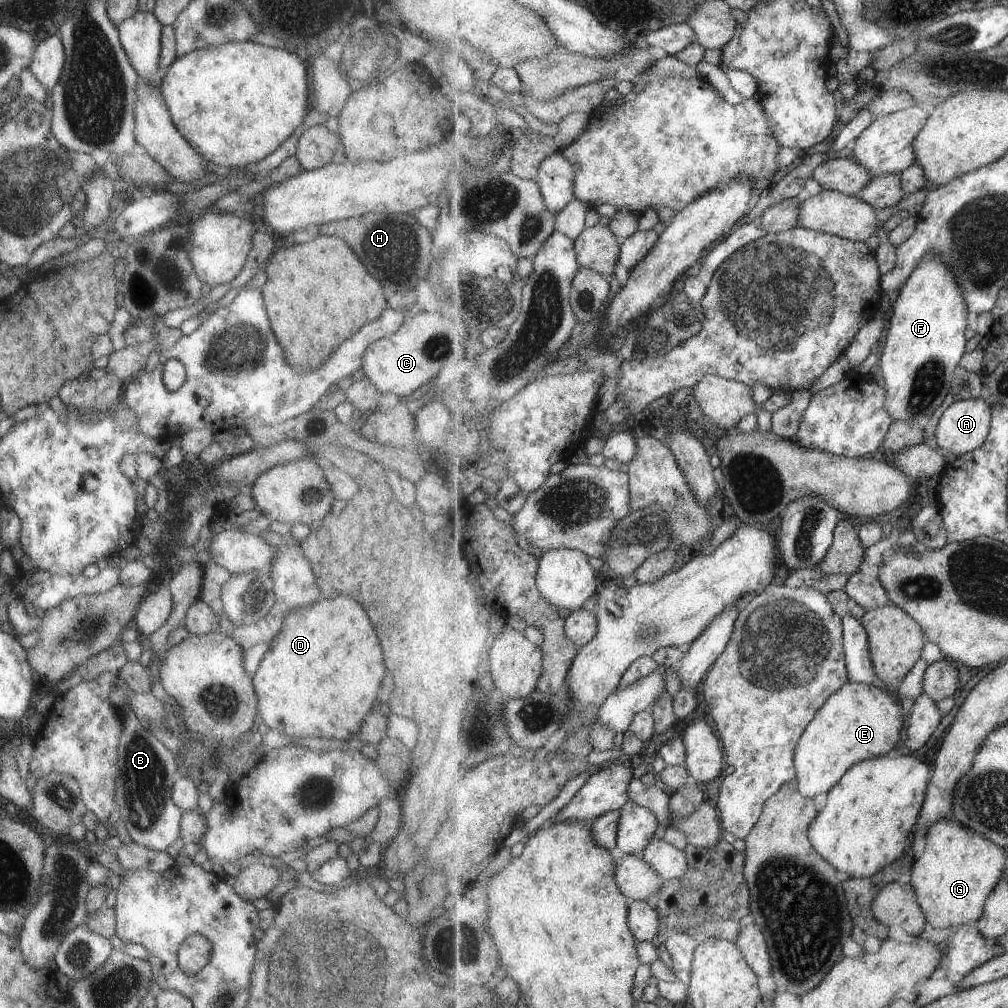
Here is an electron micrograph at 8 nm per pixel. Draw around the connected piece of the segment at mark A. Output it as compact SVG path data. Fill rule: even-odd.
M965 399L952 404L939 419L935 429L937 446L943 452L957 454L963 458L967 453L980 449L988 440L992 429L992 407L988 399Z

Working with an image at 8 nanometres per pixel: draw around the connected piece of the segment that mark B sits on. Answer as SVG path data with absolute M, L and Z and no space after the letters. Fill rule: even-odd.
M124 705L120 712L124 729L116 748L116 789L112 820L120 819L119 828L126 840L154 851L165 851L165 848L180 835L182 810L170 799L170 788L177 778L177 757L139 725L139 721L127 705Z

